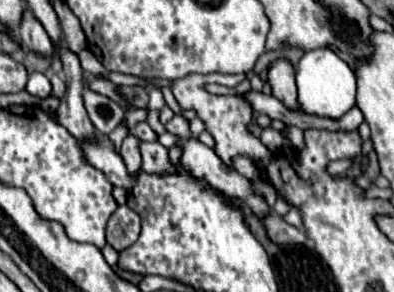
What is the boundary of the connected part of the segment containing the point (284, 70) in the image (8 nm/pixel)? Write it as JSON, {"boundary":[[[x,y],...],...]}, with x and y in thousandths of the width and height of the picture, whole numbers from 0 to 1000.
{"boundary":[[[706,199],[680,219],[680,281],[690,322],[731,370],[756,370],[746,301],[746,226],[726,199]]]}

